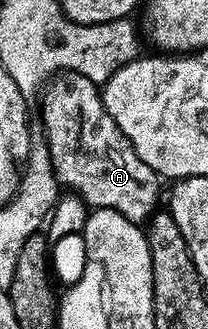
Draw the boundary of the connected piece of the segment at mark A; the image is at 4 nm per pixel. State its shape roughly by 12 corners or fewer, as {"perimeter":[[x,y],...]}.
{"perimeter":[[64,71],[42,88],[60,188],[146,224],[160,176]]}

